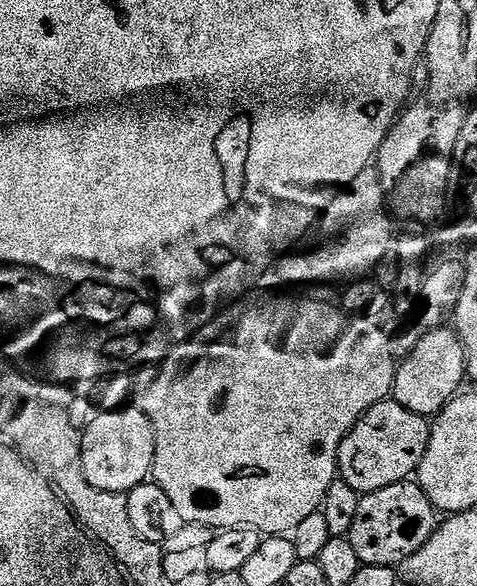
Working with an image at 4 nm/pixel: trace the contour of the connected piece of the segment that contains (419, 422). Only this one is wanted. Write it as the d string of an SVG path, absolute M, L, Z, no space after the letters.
M393 398L382 400L362 415L360 422L356 422L354 429L344 438L338 455L339 477L359 494L384 490L384 486L411 479L417 473L420 462L428 450L430 425L431 421L427 417L412 414L412 410L404 410L404 406L397 404Z

